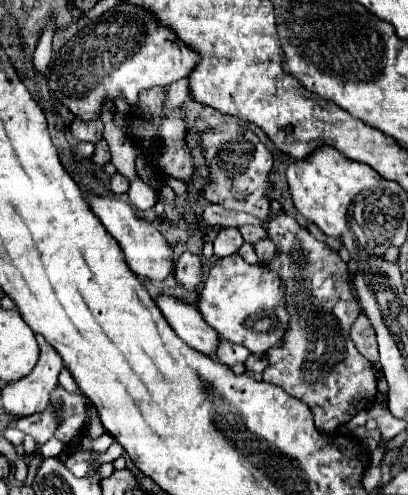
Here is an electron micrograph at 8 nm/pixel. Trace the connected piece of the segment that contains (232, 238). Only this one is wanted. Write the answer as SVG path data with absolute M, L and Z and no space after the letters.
M223 228L223 230L219 230L219 234L213 240L213 254L217 258L231 256L231 254L239 252L241 244L243 244L243 238L241 238L239 230L235 230L235 228Z

